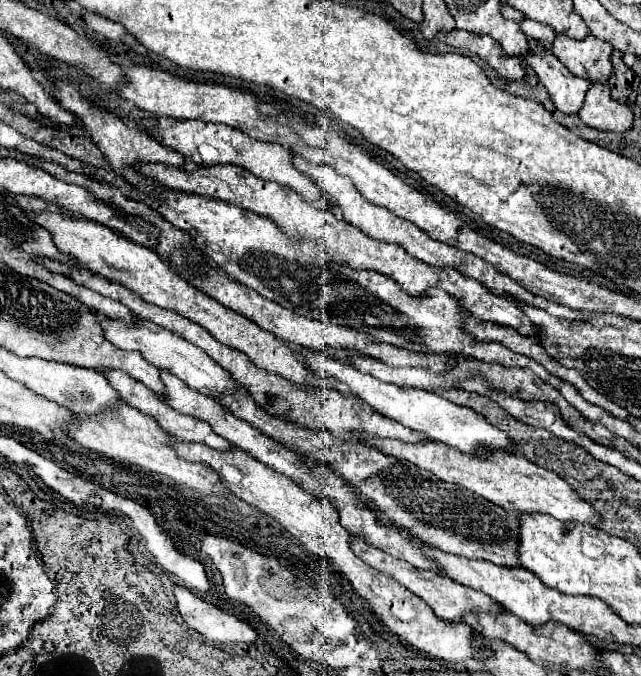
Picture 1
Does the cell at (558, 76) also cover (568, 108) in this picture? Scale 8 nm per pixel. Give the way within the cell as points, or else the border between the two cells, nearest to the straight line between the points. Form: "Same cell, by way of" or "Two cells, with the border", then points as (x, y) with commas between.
Same cell, by way of (564, 106)

